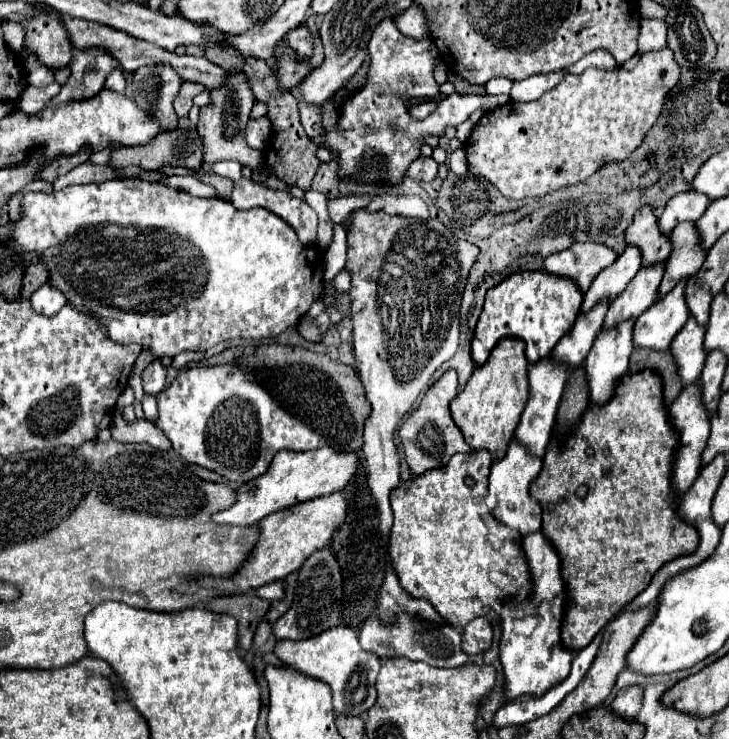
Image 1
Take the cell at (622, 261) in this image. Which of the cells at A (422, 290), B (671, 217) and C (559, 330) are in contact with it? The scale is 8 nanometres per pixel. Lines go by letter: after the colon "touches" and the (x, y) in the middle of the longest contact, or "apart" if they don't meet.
A: apart
B: apart
C: touches (581, 303)

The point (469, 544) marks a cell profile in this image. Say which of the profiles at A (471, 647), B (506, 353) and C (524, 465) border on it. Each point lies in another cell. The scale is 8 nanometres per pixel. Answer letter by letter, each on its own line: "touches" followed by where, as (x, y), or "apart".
A: touches (474, 618)
B: touches (485, 450)
C: touches (491, 512)

